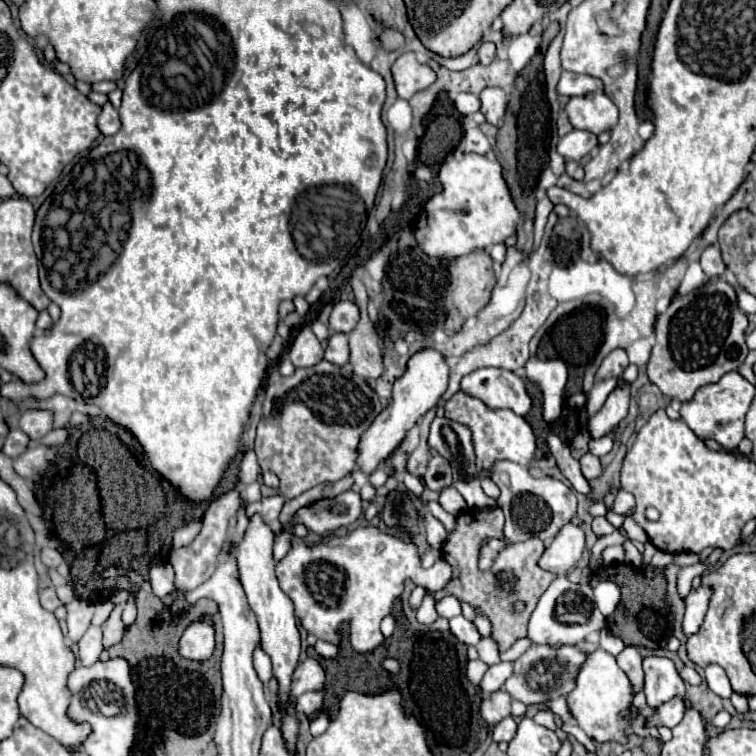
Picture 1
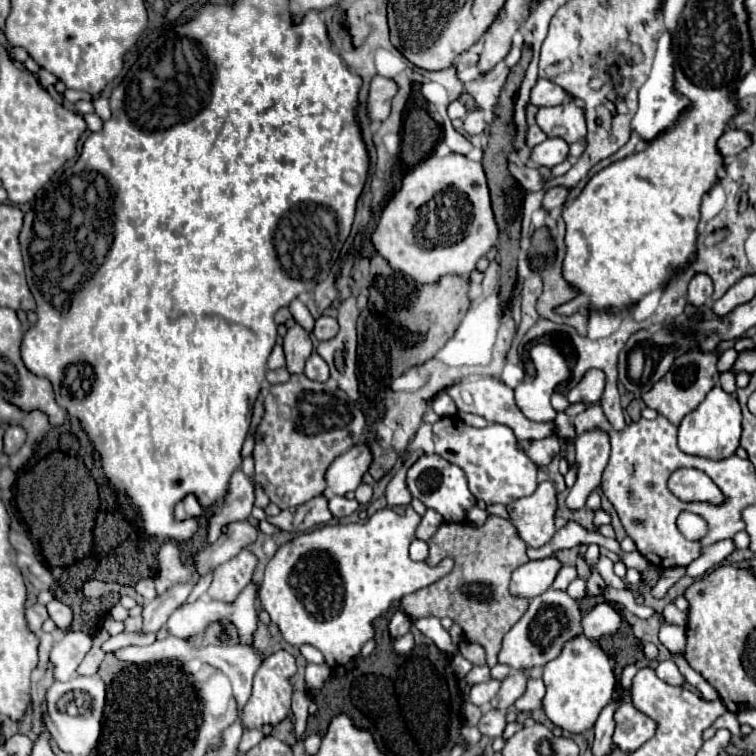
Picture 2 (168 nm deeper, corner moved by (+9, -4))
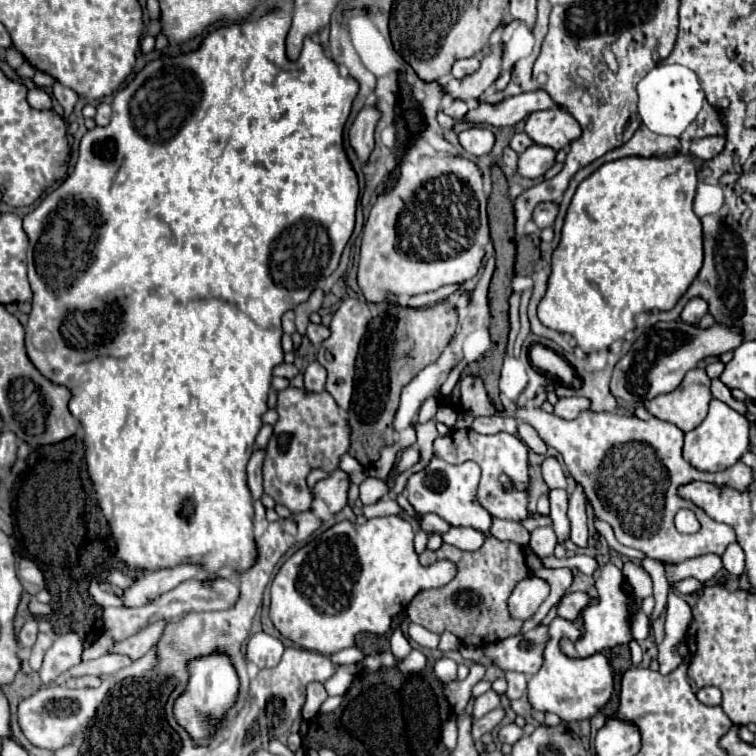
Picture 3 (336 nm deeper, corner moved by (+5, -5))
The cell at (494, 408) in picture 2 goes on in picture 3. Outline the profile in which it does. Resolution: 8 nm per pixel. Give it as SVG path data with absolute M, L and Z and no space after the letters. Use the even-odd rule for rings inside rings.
M472 375L460 381L460 399L464 411L472 413L474 417L512 415L518 421L530 423L546 445L562 453L568 473L584 489L584 495L594 509L594 517L606 521L614 529L614 535L622 545L634 547L642 551L646 557L656 559L660 563L682 563L686 559L706 553L722 555L726 547L736 541L734 527L710 519L704 509L690 503L688 499L682 499L678 495L678 487L692 481L704 481L718 487L746 491L748 485L754 481L754 471L750 471L750 467L746 467L742 461L714 475L694 469L682 457L684 433L672 423L660 421L656 417L640 421L632 415L592 413L592 411L582 411L576 419L566 421L566 419L558 419L556 415L544 413L538 407L518 407L516 413L498 413L486 395L482 379ZM608 451L616 453L610 455L610 471L602 467ZM612 457L616 457L616 463L612 463ZM614 467L616 471L612 471ZM678 509L692 509L696 513L700 521L698 533L682 535L676 531L674 515Z

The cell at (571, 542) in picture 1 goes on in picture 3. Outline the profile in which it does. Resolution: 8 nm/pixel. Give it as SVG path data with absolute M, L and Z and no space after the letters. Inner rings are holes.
M528 575L526 579L522 579L522 583L518 583L518 587L514 589L514 593L508 599L508 611L512 619L520 619L520 621L528 621L536 609L542 605L542 601L548 597L548 585L546 581Z

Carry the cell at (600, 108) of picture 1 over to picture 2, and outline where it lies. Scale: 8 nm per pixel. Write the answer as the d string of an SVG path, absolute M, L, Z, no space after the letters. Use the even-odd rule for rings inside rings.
M574 98L560 106L540 108L536 122L548 136L564 138L568 144L586 138L586 112L582 102Z

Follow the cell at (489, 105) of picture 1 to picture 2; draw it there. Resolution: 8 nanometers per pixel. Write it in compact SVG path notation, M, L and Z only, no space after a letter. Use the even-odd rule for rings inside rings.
M472 108L466 118L464 118L464 130L468 134L480 134L486 128L486 120L484 120L484 110L482 108Z

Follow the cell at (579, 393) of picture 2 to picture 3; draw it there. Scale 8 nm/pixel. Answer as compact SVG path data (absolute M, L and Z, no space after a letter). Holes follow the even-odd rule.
M564 397L564 399L558 399L558 403L554 405L554 415L562 419L574 419L588 407L590 403L586 403L586 399L582 397Z

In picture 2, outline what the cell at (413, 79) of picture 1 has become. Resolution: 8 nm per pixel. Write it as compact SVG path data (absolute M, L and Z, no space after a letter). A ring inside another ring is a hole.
M376 74L370 84L370 100L368 100L368 114L374 122L382 122L390 116L392 98L398 92L398 84L392 78Z

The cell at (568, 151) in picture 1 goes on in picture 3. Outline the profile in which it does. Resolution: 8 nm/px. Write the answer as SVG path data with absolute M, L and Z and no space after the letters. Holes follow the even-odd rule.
M530 145L522 155L518 155L516 173L524 179L538 179L556 163L554 155L556 151L550 151L550 147Z

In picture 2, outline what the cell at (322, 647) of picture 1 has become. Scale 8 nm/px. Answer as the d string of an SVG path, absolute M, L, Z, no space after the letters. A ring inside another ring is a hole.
M308 664L306 666L308 688L320 688L328 676L330 676L330 666L326 666L326 664Z

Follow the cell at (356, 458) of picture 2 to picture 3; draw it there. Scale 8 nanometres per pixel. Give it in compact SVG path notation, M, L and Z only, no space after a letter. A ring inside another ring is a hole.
M336 469L328 479L318 481L310 491L314 499L322 499L328 505L330 513L338 513L346 505L346 493L348 493L348 475L340 469Z

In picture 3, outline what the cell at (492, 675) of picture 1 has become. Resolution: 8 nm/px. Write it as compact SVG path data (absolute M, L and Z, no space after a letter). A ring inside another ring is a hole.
M488 691L480 697L476 697L474 701L474 711L472 711L472 719L480 719L484 717L486 713L490 713L492 709L496 709L500 705L500 695L494 693L494 691Z

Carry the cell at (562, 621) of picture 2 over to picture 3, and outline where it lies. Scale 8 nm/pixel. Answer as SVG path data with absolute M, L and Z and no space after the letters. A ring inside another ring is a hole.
M540 625L526 635L508 637L486 647L484 655L502 671L518 671L530 677L542 665L542 643L546 643L546 635L546 625Z

